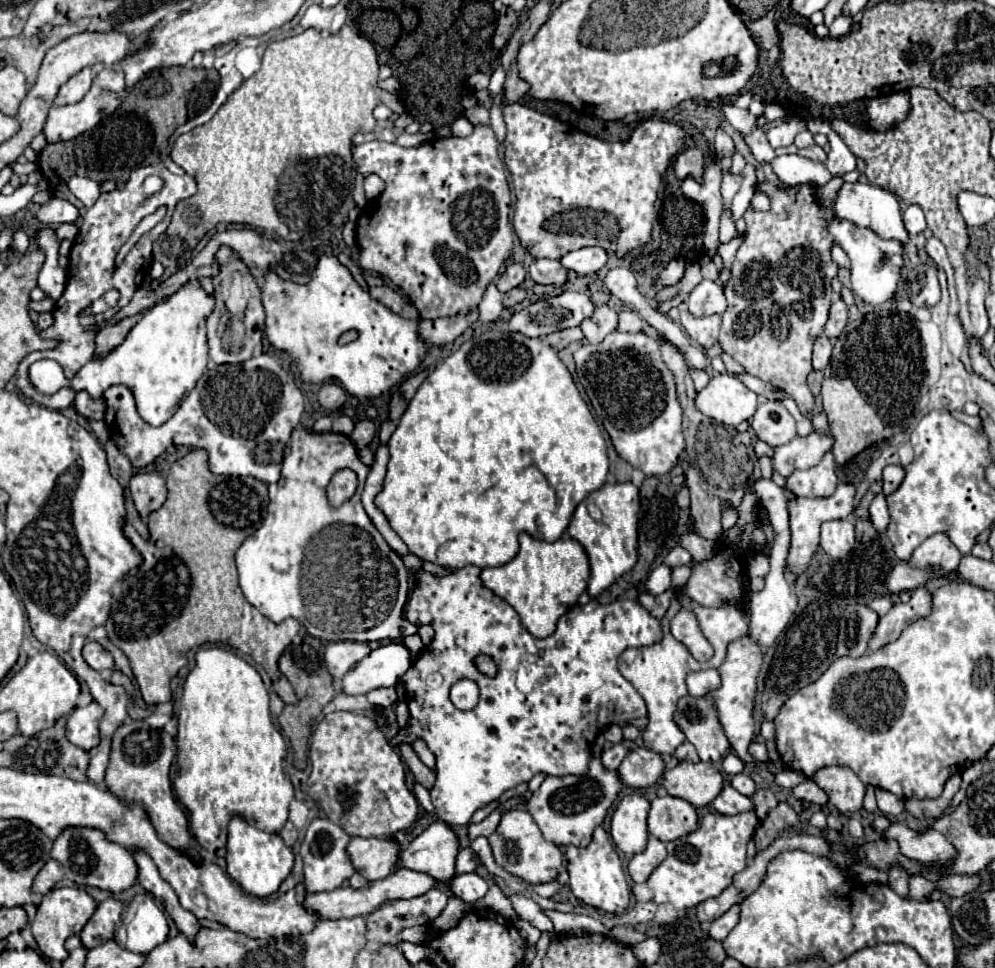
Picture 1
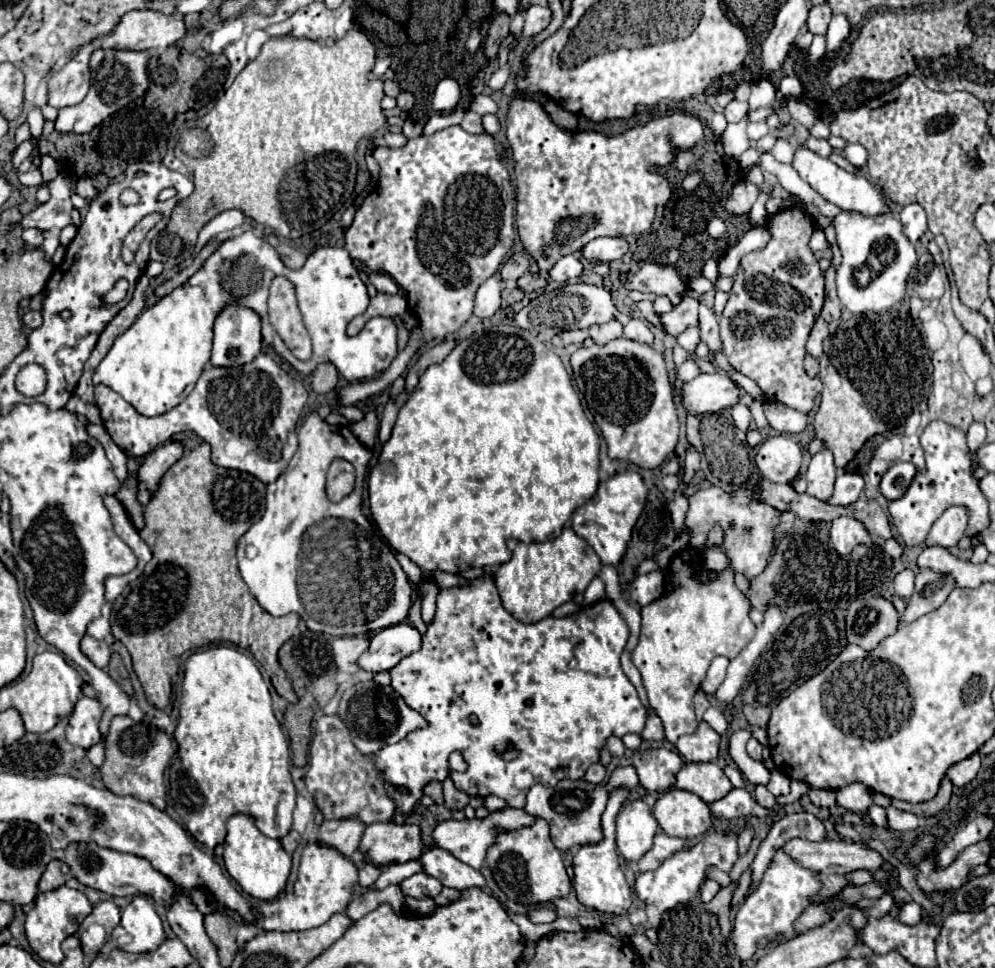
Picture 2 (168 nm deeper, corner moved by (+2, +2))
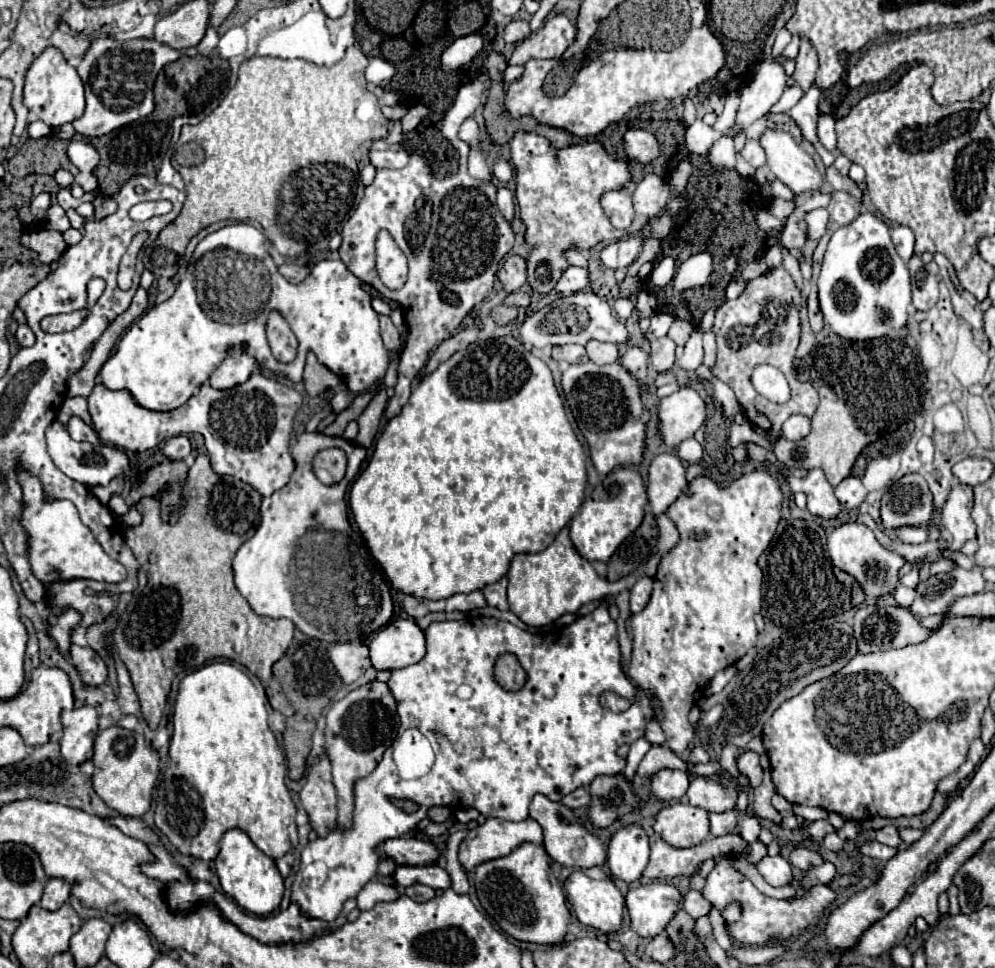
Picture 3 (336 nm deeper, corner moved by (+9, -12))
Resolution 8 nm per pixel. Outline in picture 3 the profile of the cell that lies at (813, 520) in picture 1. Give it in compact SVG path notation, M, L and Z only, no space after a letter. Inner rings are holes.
M848 476L836 486L836 498L844 508L858 508L866 500L866 496L868 490L862 486L862 480L856 476Z

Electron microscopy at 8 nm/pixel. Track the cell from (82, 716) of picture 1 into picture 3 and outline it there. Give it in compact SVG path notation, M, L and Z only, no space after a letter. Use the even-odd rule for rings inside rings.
M92 706L62 712L64 734L60 740L62 758L70 764L82 764L92 758L94 736L98 734L98 712Z

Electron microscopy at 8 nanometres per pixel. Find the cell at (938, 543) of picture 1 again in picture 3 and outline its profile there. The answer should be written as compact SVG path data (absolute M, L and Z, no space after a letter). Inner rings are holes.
M966 484L952 486L952 492L946 500L946 506L940 516L940 530L948 530L952 536L950 550L960 550L962 544L970 538L976 538L976 526L972 520L974 490Z

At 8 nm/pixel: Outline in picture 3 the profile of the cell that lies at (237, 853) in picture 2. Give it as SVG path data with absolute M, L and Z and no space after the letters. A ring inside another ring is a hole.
M234 828L222 836L220 854L216 856L214 866L216 866L217 876L220 878L222 890L228 896L232 896L236 900L236 904L242 906L244 910L258 914L258 916L266 916L280 906L282 894L284 894L284 880L282 880L274 860L268 858L262 850L258 850L246 832Z

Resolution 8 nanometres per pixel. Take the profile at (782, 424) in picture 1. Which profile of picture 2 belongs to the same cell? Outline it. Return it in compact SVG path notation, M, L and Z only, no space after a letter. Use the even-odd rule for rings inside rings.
M767 400L763 404L763 410L765 410L765 416L769 420L769 426L781 434L797 434L797 432L803 432L809 418L793 408L787 408L785 404L781 402L771 402Z

